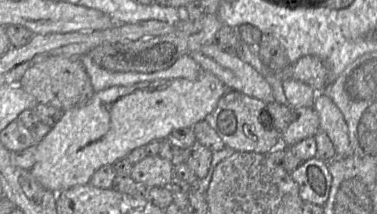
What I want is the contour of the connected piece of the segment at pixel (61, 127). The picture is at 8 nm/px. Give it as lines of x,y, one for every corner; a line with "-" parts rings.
201,71
196,80
175,78
145,81
95,92
86,104
63,111
59,121
36,144
35,164
30,172
44,188
56,194
75,186
89,184
94,173
101,167
113,166
134,149
145,147
151,141
166,140
174,130
193,128
196,123
205,120
228,90
229,88
214,74

